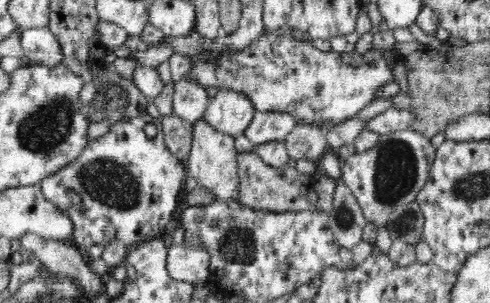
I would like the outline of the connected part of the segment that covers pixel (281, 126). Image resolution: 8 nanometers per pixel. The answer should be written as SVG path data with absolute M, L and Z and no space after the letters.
M256 111L244 134L254 146L284 142L295 125L295 119L290 114Z

